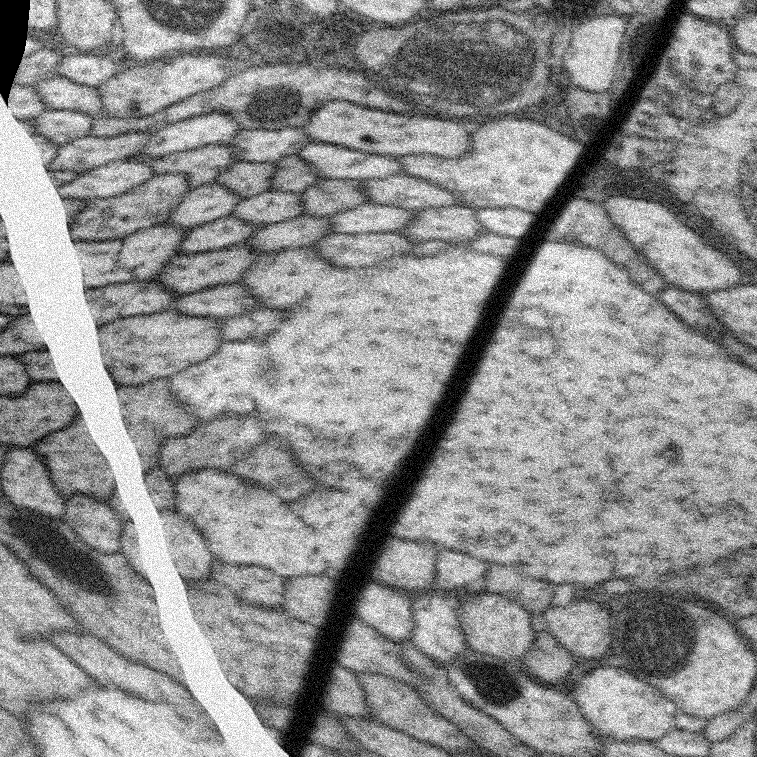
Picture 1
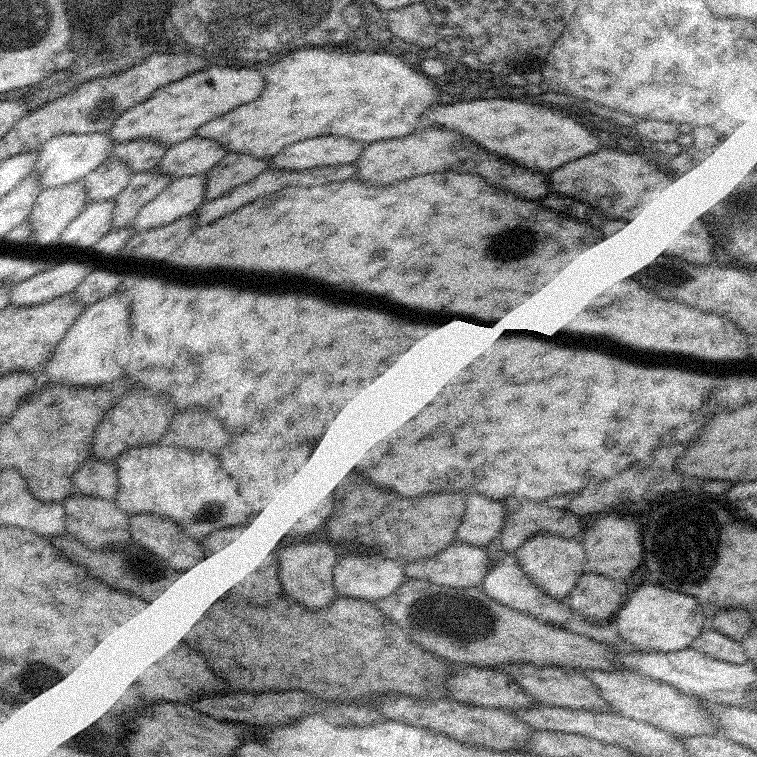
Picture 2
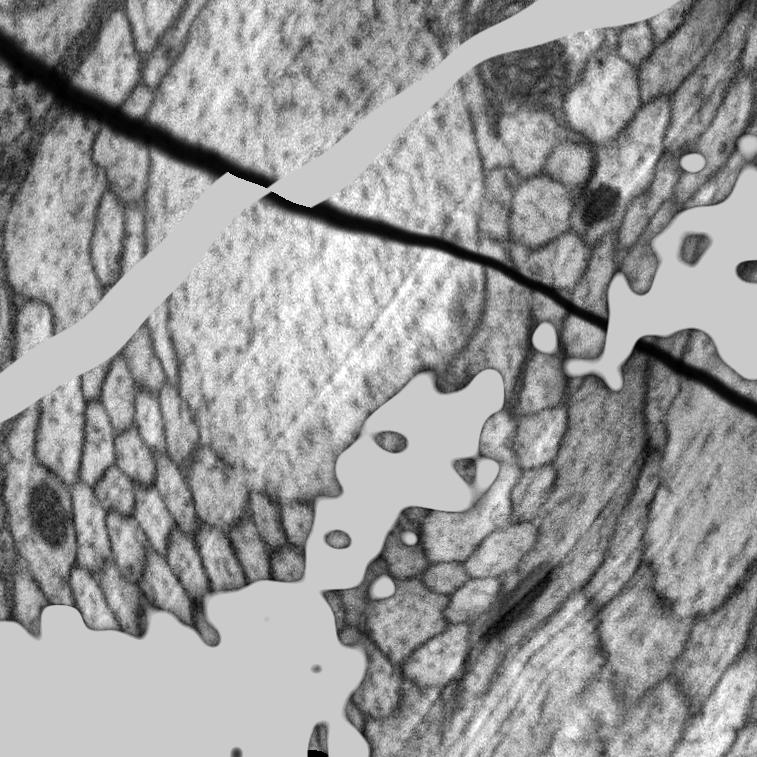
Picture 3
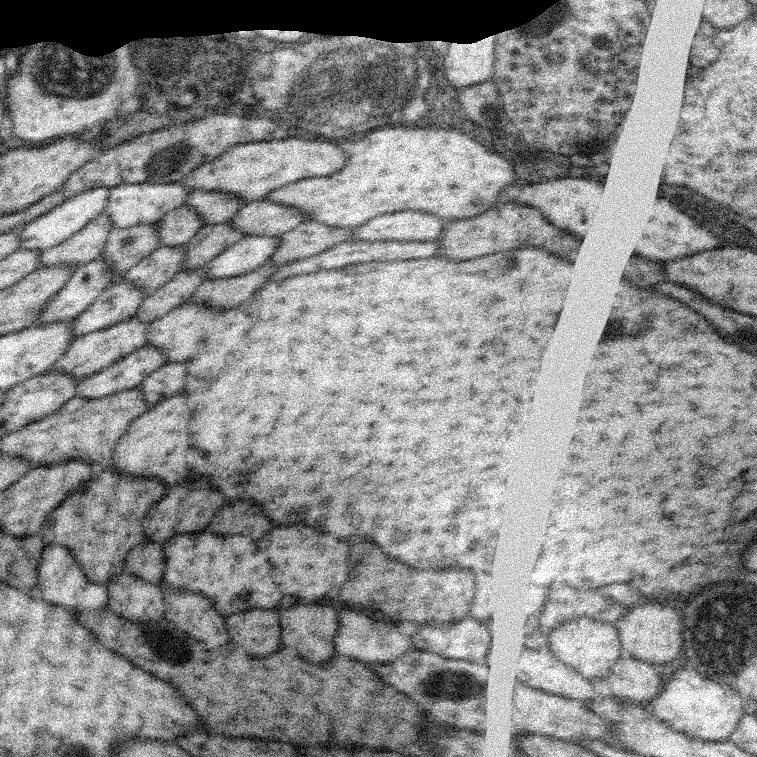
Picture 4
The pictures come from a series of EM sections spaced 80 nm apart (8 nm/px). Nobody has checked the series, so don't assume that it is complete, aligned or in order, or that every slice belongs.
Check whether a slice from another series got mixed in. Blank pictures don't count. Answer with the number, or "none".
none

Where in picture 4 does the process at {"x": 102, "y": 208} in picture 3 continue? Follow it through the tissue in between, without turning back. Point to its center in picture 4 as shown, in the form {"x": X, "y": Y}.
{"x": 410, "y": 225}

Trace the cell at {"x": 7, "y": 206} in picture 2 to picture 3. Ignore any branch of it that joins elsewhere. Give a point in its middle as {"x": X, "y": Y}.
{"x": 126, "y": 598}

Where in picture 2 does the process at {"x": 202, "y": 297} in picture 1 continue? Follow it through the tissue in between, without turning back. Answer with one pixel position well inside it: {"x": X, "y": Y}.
{"x": 63, "y": 278}

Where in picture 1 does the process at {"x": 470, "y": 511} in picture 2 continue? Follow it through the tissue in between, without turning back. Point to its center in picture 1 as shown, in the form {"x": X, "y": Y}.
{"x": 457, "y": 569}

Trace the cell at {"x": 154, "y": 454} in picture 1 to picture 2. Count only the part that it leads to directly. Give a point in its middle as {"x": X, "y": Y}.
{"x": 50, "y": 438}

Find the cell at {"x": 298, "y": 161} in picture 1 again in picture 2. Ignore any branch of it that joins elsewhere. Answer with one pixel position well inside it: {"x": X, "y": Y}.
{"x": 109, "y": 180}

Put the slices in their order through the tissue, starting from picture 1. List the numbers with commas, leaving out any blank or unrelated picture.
1, 3, 4, 2

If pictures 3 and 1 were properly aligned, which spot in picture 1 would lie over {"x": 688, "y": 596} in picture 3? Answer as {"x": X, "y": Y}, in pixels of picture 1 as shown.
{"x": 77, "y": 741}

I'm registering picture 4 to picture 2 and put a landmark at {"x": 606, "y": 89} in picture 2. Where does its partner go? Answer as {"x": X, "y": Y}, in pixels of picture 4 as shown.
{"x": 710, "y": 185}

